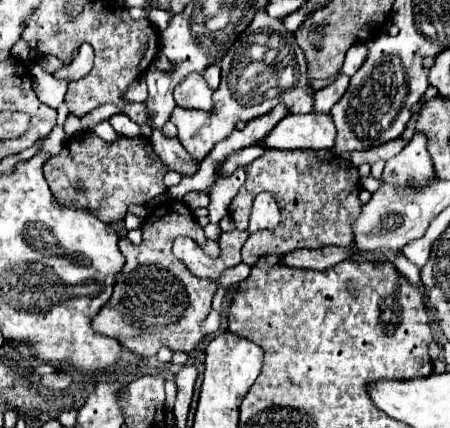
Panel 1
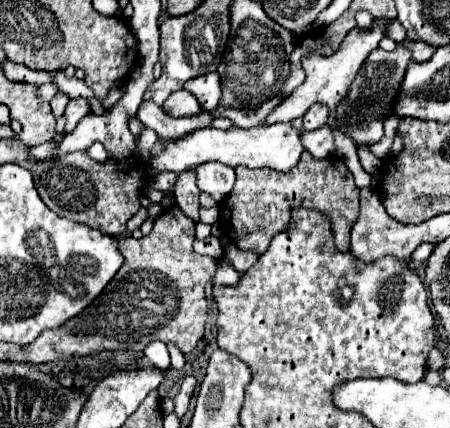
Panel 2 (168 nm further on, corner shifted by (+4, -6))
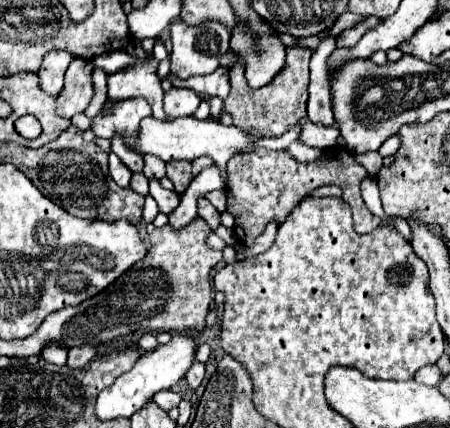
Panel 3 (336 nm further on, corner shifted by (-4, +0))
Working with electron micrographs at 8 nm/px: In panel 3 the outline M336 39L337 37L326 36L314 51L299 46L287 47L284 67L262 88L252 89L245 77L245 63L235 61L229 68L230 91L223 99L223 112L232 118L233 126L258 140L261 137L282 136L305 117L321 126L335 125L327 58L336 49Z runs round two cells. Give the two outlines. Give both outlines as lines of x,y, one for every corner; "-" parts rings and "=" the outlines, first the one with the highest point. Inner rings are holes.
326,36
312,51
309,60
309,86
307,89
307,118
321,126
335,125
330,95
330,76
327,74
327,58
336,49
337,37
=
294,46
286,48
286,61
282,70
266,86
252,89
245,77
246,65
235,61
229,68
230,91
223,99
223,112
233,120
233,126
244,133
260,139
277,138
300,124
307,117
307,100
309,86
309,60
312,50

